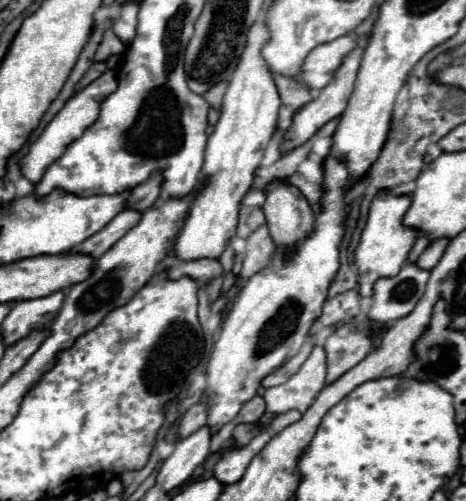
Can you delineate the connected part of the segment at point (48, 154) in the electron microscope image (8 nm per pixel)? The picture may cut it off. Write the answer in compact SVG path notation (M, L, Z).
M105 71L99 79L95 79L91 85L87 85L85 89L81 89L79 93L75 93L65 107L55 115L55 119L45 127L45 131L41 133L41 137L29 147L29 155L25 155L21 159L21 173L23 177L27 177L31 183L39 183L41 175L45 175L45 171L49 169L51 163L55 163L63 153L65 147L69 147L69 143L73 143L73 139L79 139L99 117L101 111L101 103L107 99L107 95L111 95L113 91L117 91L117 77L115 71Z

